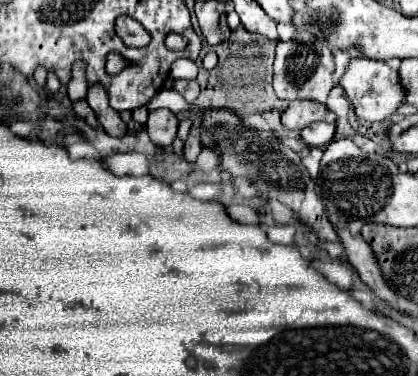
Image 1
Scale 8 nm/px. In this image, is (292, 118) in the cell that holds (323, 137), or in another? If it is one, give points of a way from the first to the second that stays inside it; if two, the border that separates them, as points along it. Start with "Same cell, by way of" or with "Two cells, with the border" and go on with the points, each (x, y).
Two cells, with the border (301, 131), (303, 130), (303, 127), (309, 126), (310, 124), (319, 121), (336, 123)

